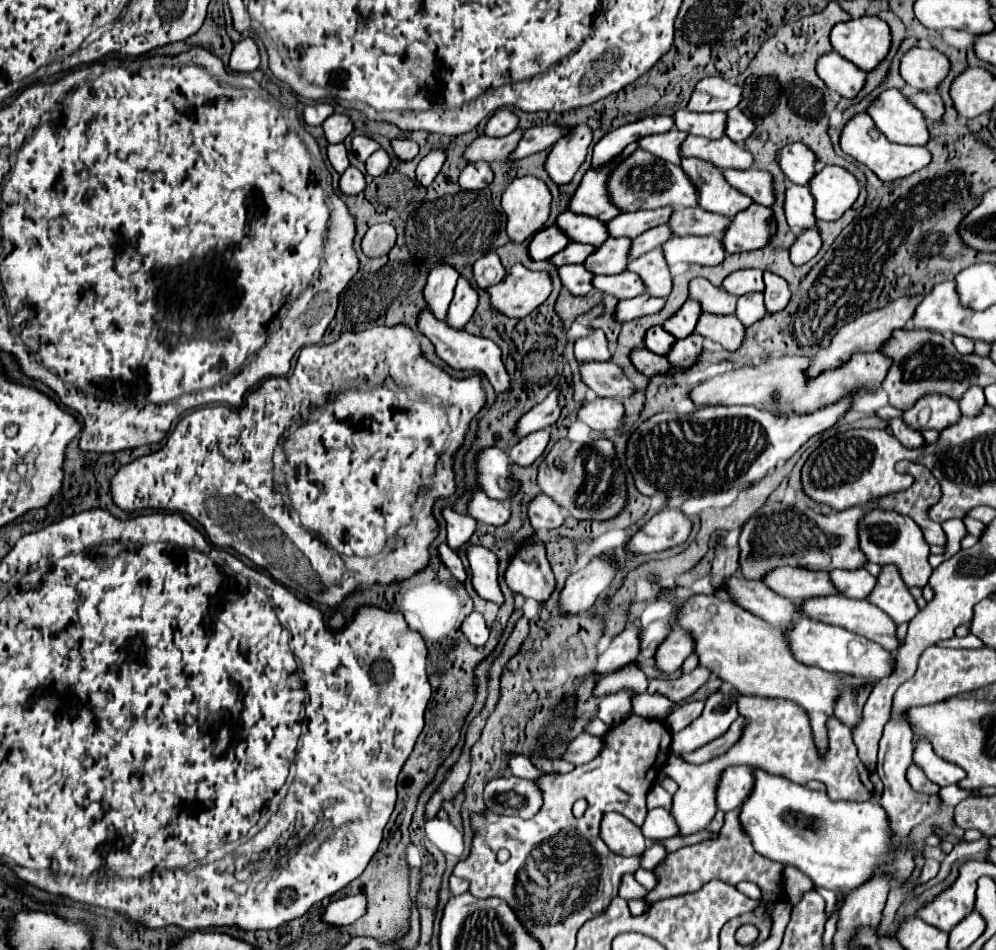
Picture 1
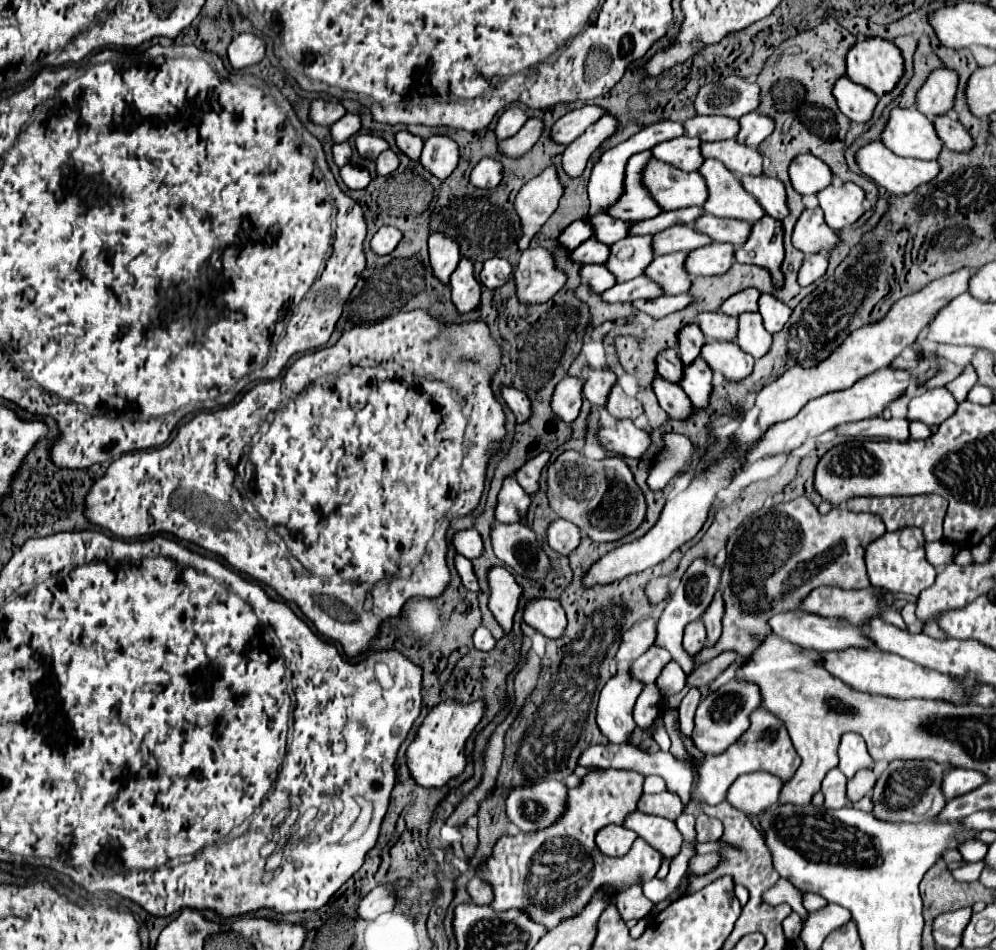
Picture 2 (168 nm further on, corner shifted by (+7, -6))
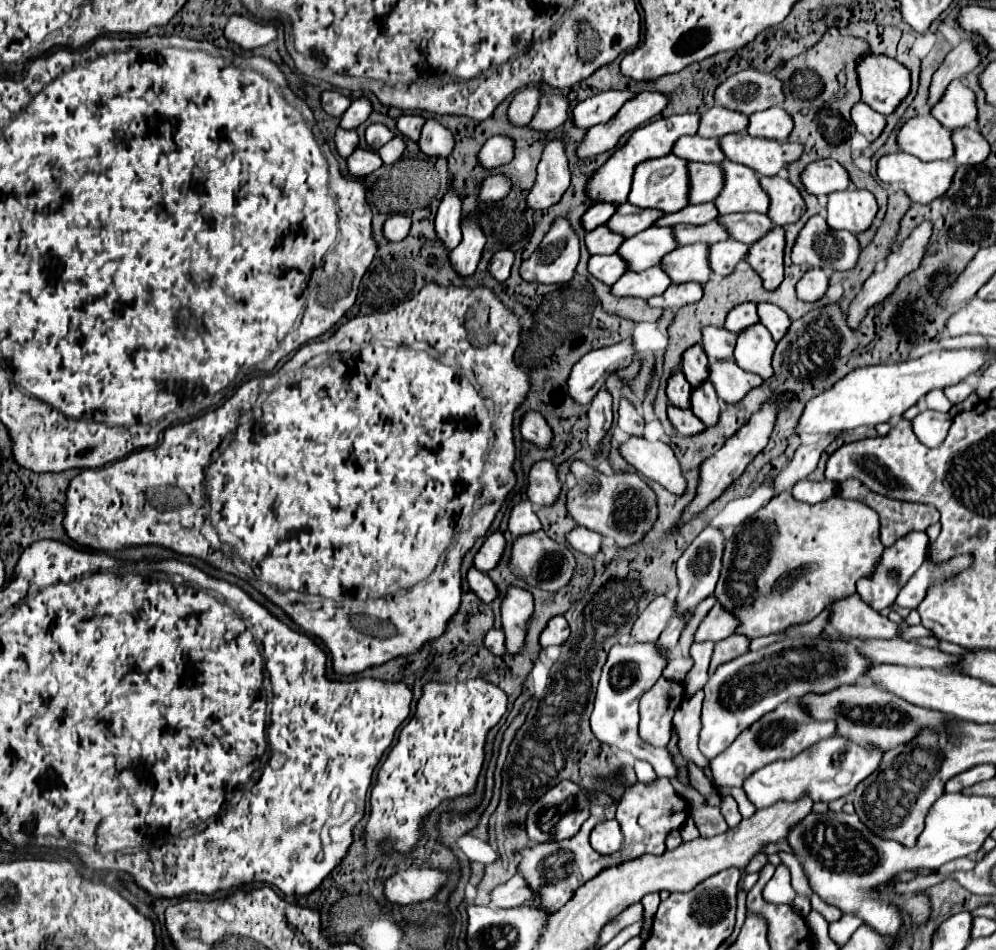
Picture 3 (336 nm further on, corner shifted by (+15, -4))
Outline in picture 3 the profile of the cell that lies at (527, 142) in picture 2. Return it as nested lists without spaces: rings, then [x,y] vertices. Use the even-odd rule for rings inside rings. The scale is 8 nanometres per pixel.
[[[544,95],[540,99],[540,109],[532,119],[532,129],[552,131],[560,127],[570,115],[570,101],[566,95]]]

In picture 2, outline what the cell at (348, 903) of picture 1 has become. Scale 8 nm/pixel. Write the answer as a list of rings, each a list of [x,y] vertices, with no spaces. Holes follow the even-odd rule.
[[[392,885],[376,887],[366,897],[360,899],[360,903],[356,905],[356,917],[368,919],[368,921],[376,919],[378,915],[390,911],[394,901],[396,901],[396,897],[392,895]]]

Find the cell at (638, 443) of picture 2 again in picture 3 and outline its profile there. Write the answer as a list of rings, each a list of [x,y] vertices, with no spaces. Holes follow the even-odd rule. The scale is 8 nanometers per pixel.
[[[630,437],[622,443],[622,457],[644,477],[660,483],[672,495],[682,497],[686,491],[686,479],[674,451],[662,441],[648,441],[644,437]]]

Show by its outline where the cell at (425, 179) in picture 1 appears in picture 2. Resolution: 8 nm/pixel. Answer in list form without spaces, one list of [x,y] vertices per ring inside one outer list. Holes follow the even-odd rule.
[[[430,137],[424,141],[420,163],[430,175],[444,181],[458,165],[458,145],[448,137]]]

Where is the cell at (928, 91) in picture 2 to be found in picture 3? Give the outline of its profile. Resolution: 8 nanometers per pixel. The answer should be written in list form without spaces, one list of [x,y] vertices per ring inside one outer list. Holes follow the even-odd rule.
[[[954,81],[948,85],[946,95],[930,113],[950,131],[958,127],[974,127],[978,123],[976,95],[964,87],[962,81]]]

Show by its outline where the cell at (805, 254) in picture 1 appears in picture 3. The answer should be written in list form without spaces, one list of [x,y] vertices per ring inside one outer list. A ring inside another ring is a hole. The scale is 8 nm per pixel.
[[[810,269],[796,285],[798,299],[804,303],[814,303],[822,299],[828,291],[828,275],[824,269]]]

